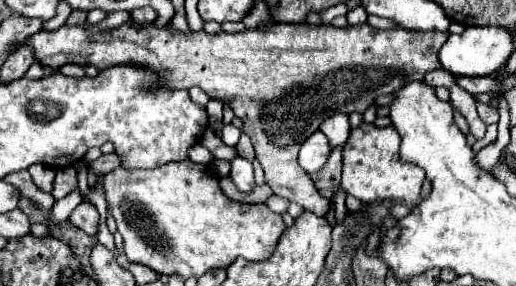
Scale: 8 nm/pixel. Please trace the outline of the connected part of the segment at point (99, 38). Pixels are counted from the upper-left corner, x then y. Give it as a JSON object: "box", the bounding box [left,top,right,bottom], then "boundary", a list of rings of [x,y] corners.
{"box":[24,21,448,215],"boundary":[[[128,21],[122,27],[116,27],[112,31],[98,33],[96,37],[90,37],[86,27],[60,27],[58,31],[38,31],[32,35],[32,39],[24,41],[28,43],[34,53],[36,61],[42,65],[48,65],[52,69],[60,69],[62,65],[70,63],[92,63],[98,69],[118,65],[118,63],[136,63],[146,65],[154,69],[160,75],[160,83],[170,89],[190,89],[200,87],[208,97],[216,97],[222,103],[228,103],[234,109],[234,115],[244,121],[244,131],[250,135],[256,159],[260,161],[266,177],[266,185],[270,189],[292,201],[302,205],[304,209],[326,215],[330,201],[324,199],[316,185],[312,183],[310,175],[298,165],[298,149],[310,137],[314,131],[318,131],[318,125],[342,111],[346,115],[350,113],[364,113],[372,101],[376,101],[380,95],[392,95],[398,91],[398,87],[410,83],[410,81],[424,81],[424,75],[440,69],[438,51],[446,43],[448,33],[434,33],[434,31],[402,31],[402,29],[388,29],[388,31],[370,31],[368,35],[368,23],[356,25],[356,27],[344,27],[336,29],[332,25],[326,27],[314,27],[314,25],[282,25],[272,23],[270,27],[264,27],[262,31],[250,31],[244,33],[218,33],[210,35],[206,31],[200,33],[168,33],[166,29],[156,29],[152,23],[138,25],[136,21]]]}

